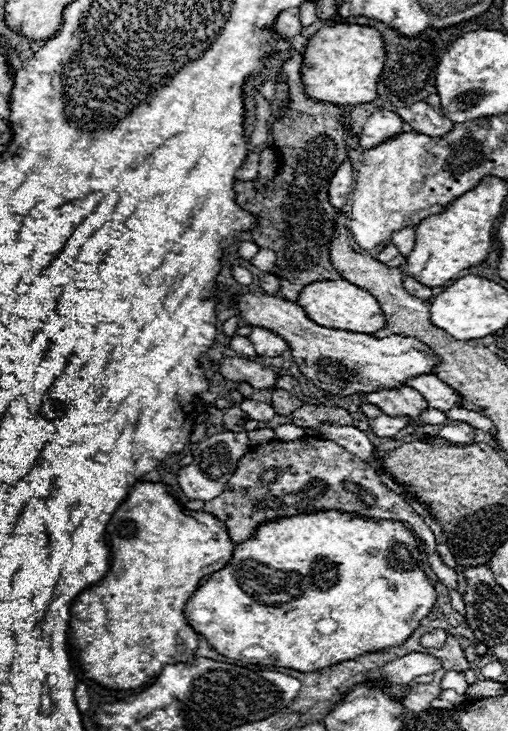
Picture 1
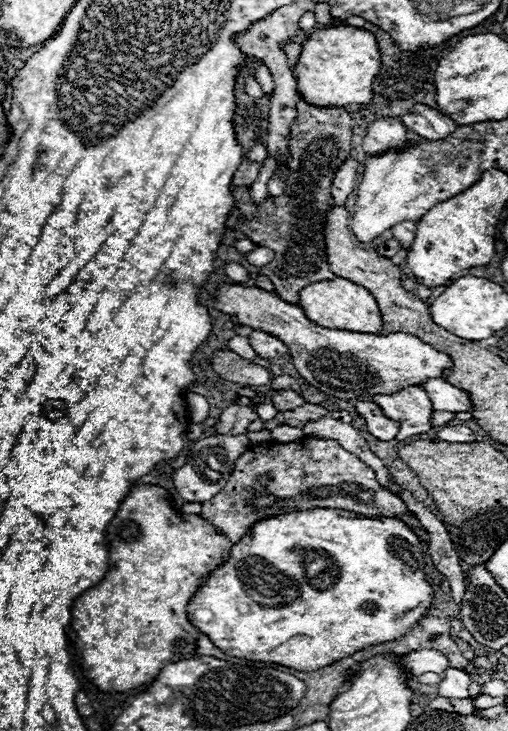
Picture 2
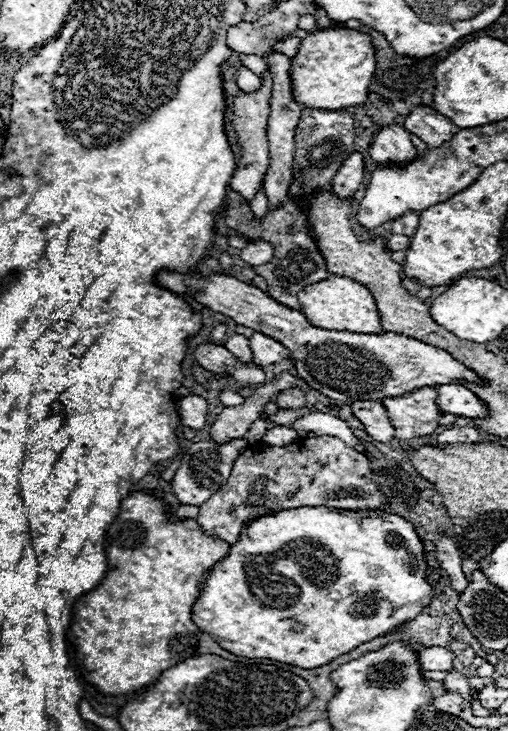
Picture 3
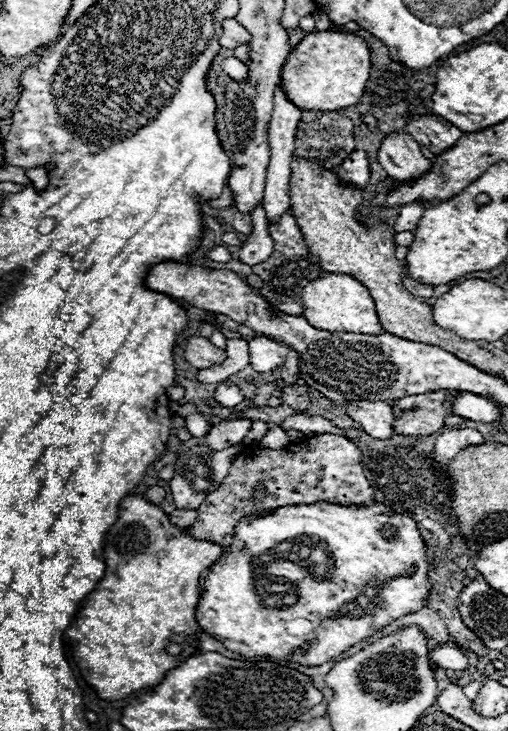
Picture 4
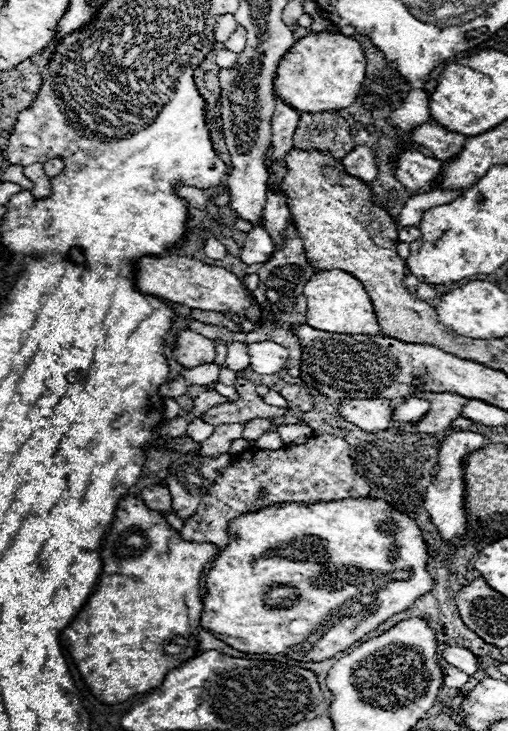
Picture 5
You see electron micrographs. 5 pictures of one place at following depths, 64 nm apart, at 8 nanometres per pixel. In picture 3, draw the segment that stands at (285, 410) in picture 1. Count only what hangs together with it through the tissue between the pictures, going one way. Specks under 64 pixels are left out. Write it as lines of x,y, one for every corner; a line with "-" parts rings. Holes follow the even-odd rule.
288,388
274,396
274,402
280,408
304,408
306,406
306,392
302,388

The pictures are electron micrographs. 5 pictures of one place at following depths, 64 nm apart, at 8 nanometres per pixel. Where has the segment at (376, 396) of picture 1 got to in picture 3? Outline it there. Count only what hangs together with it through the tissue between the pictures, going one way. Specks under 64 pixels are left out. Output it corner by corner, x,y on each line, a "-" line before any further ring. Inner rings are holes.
420,388
404,396
384,400
388,416
396,428
396,438
412,440
418,436
428,436
438,430
438,420
442,410
436,404
436,388

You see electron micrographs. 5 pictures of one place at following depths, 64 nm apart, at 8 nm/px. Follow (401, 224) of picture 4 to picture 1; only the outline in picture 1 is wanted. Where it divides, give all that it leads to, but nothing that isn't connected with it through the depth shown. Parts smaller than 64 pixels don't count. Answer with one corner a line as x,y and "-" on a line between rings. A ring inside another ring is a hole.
402,228
400,232
392,234
390,242
394,242
398,246
400,254
408,256
412,252
412,248
414,248
414,236
416,236
416,232
410,232
410,228

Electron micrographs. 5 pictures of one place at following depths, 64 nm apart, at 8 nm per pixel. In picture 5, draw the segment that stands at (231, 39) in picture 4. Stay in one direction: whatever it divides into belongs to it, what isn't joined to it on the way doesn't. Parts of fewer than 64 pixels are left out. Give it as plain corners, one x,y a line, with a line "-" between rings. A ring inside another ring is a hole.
224,14
224,16
216,16
216,32
214,32
214,36
216,36
216,42
226,42
226,38
228,38
228,34
232,32
236,28
236,20
234,20
234,16
232,14

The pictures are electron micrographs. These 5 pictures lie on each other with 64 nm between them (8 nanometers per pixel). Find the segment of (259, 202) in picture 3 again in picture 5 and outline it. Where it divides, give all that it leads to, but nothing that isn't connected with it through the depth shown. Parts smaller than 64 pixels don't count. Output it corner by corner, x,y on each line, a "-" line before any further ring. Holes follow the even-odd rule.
252,228
246,236
246,242
242,246
242,252
240,252
240,260
244,264
262,264
266,260
270,260
274,252
274,246
272,246
272,238
268,236
266,228

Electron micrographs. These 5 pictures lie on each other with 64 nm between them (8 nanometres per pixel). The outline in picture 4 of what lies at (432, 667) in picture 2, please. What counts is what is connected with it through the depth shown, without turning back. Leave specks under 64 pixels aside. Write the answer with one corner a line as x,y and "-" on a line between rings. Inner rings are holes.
440,646
436,650
430,652
430,662
432,666
438,666
438,668
452,668
452,670
468,670
470,664
468,664
468,658
462,654
460,648
456,646

